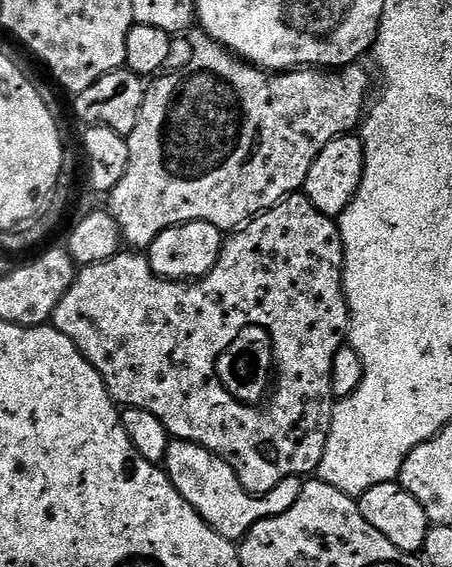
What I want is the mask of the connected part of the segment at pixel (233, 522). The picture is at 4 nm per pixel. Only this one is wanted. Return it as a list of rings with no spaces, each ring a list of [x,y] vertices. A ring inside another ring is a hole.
[[[180,440],[170,441],[169,451],[163,463],[173,486],[195,508],[197,515],[224,538],[240,540],[255,524],[264,518],[274,518],[291,504],[299,501],[299,492],[303,482],[300,477],[283,480],[271,492],[266,494],[249,494],[243,484],[235,476],[235,472],[219,456],[215,456],[207,448],[197,446],[194,442]]]

